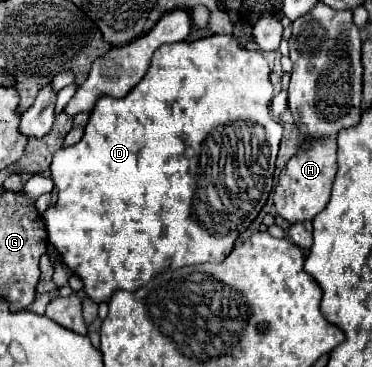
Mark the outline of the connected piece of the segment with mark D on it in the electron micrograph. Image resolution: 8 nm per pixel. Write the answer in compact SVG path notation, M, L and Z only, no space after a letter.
M207 36L193 42L185 40L185 42L161 46L155 52L151 68L145 74L145 78L125 98L103 96L95 104L95 110L91 114L89 124L85 126L85 136L81 138L81 142L75 146L65 146L53 156L51 178L59 188L59 198L43 214L49 242L57 248L57 252L61 254L69 270L83 280L85 284L83 290L87 298L95 300L97 304L109 302L115 290L135 292L156 274L167 269L176 270L191 264L203 264L203 262L223 262L229 256L235 240L239 238L241 232L245 232L251 226L251 222L257 218L257 214L265 206L267 196L271 192L275 158L277 158L277 150L283 134L281 122L269 110L271 98L273 98L273 86L269 82L269 66L259 52L239 48L235 36Z

